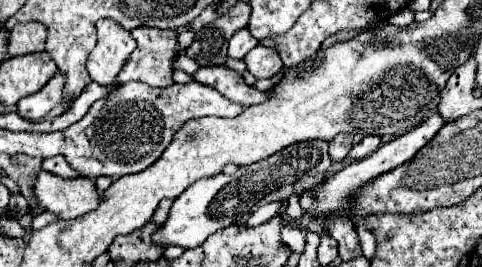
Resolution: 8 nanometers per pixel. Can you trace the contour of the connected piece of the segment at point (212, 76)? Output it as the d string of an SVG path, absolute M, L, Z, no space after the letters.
M202 66L192 74L192 78L200 84L216 88L220 94L224 94L226 98L230 98L242 106L260 104L268 96L266 92L260 92L260 90L248 86L244 82L244 78L228 66Z

